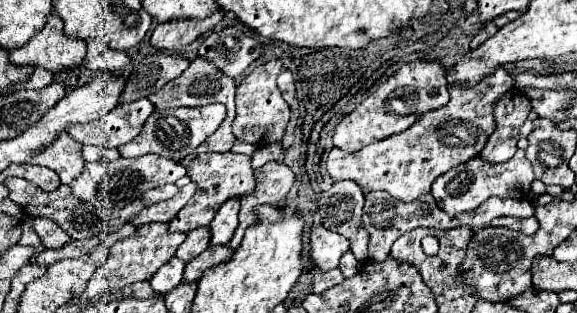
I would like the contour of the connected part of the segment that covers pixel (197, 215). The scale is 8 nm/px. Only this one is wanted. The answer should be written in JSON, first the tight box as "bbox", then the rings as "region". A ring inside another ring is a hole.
{"bbox":[170,151,256,233],"region":[[[232,151],[226,153],[202,153],[198,155],[188,167],[186,167],[190,179],[198,185],[198,191],[192,195],[192,199],[182,207],[182,211],[170,221],[170,231],[180,231],[180,233],[190,233],[200,227],[208,227],[210,221],[214,219],[216,211],[226,203],[228,199],[234,197],[246,197],[254,193],[256,189],[256,177],[250,167],[250,157],[248,155],[236,155]]]}

